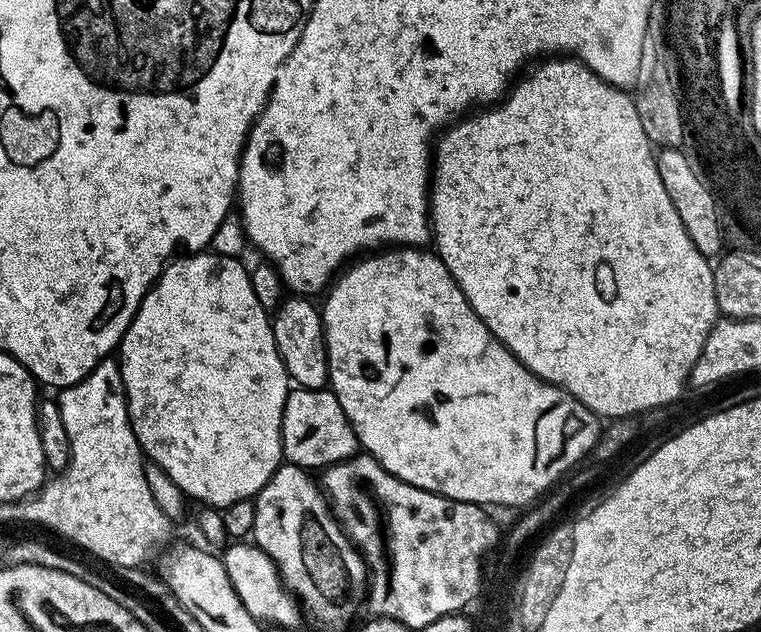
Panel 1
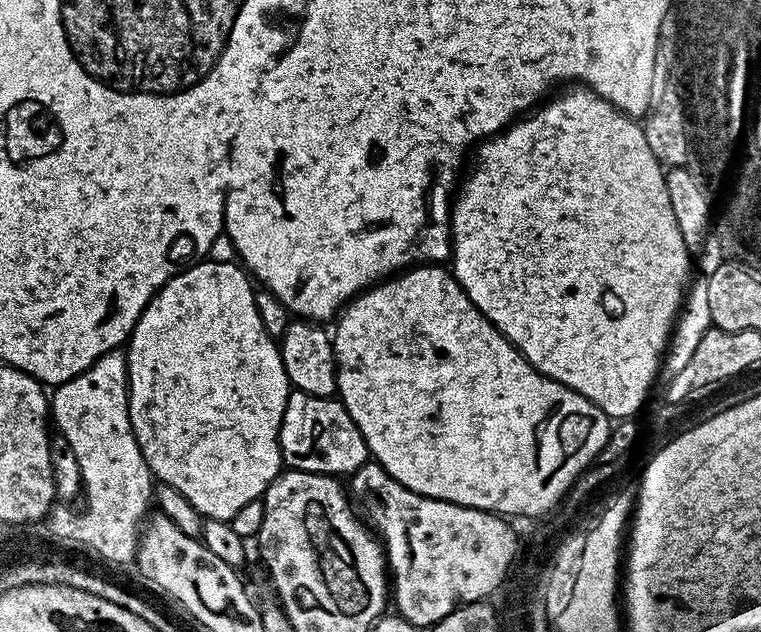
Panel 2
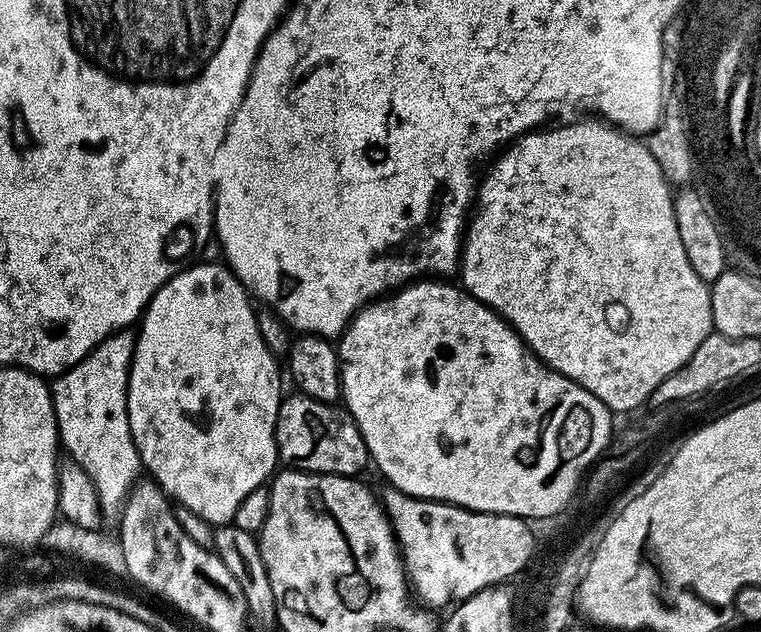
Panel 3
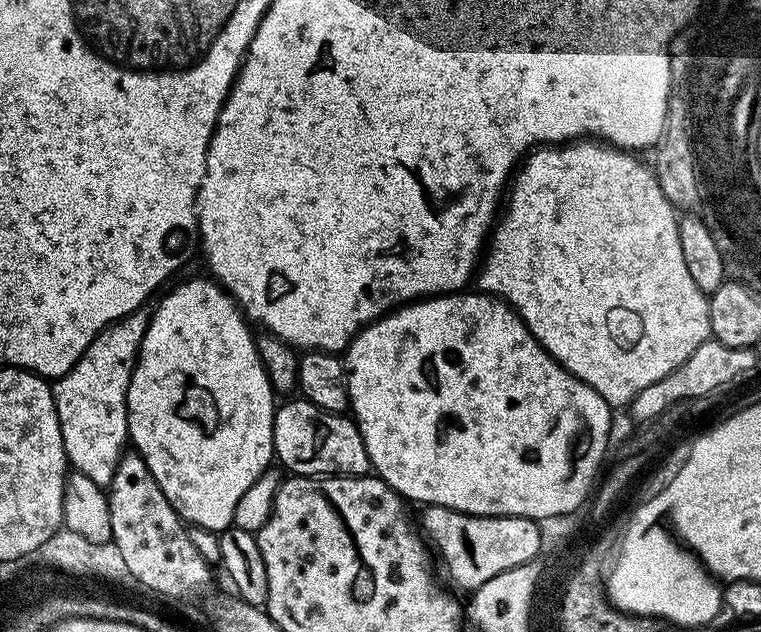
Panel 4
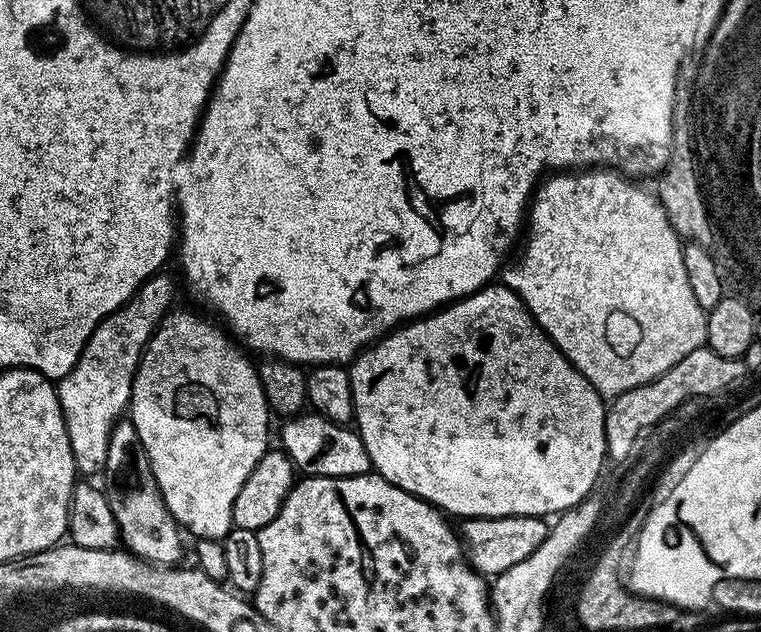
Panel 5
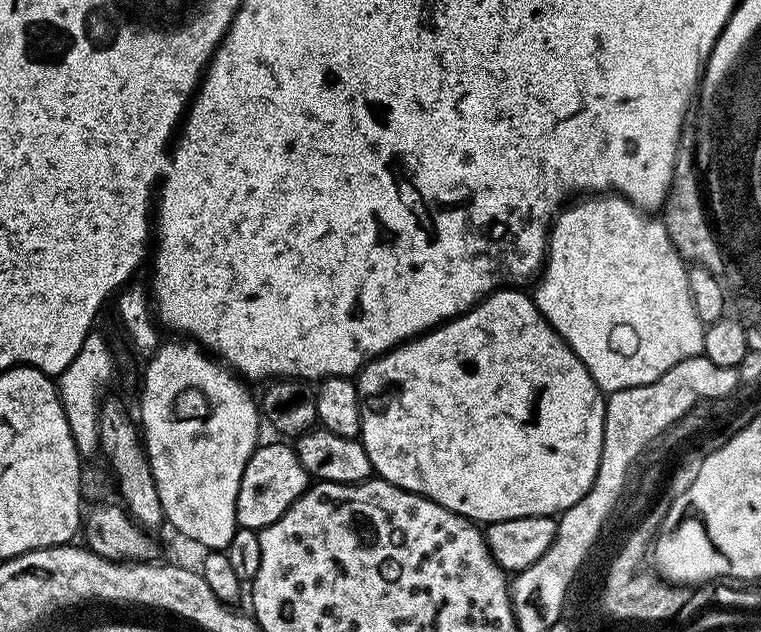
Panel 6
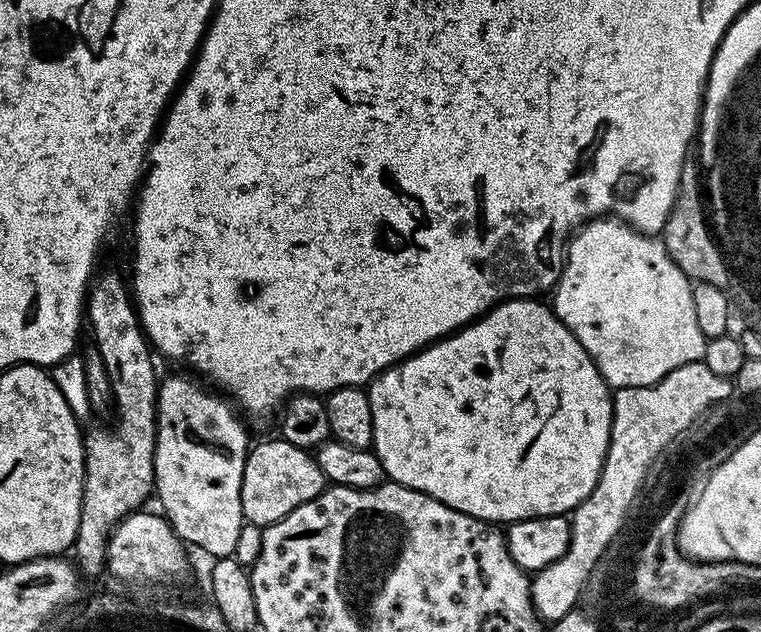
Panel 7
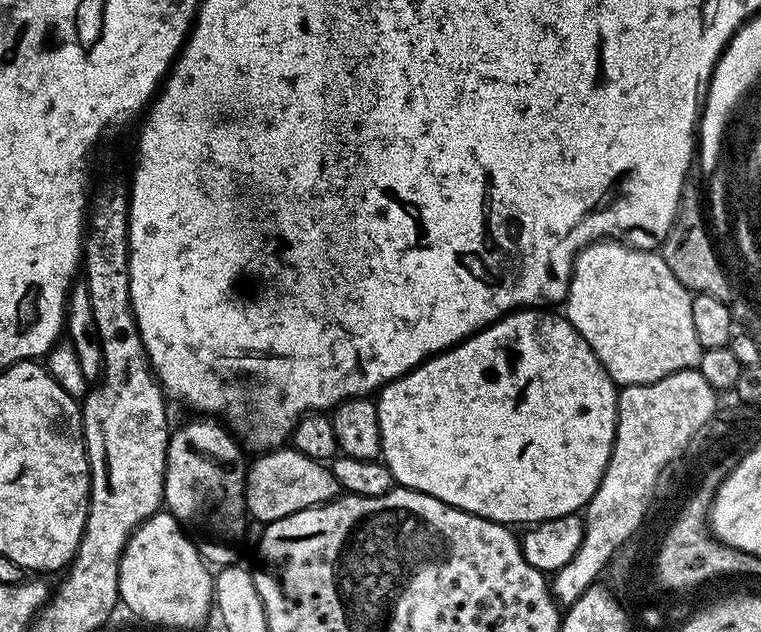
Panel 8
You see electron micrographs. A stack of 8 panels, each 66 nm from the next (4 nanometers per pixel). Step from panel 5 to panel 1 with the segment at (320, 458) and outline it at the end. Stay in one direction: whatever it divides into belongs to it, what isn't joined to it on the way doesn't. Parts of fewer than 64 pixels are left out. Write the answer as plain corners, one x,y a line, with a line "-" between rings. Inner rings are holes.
293,387
289,391
282,414
282,446
283,459
305,470
326,470
332,464
349,460
358,452
354,426
350,418
346,418
342,402
338,402
338,398
328,388
310,390

